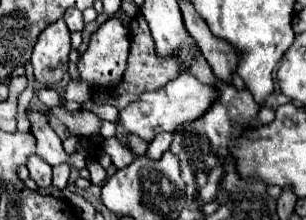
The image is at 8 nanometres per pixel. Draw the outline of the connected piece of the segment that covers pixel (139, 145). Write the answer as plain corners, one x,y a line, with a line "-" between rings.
128,134
127,140
127,148
129,148
129,150
133,151
137,155
145,154
145,151
147,150
147,147
149,145
148,142
142,140
134,134

